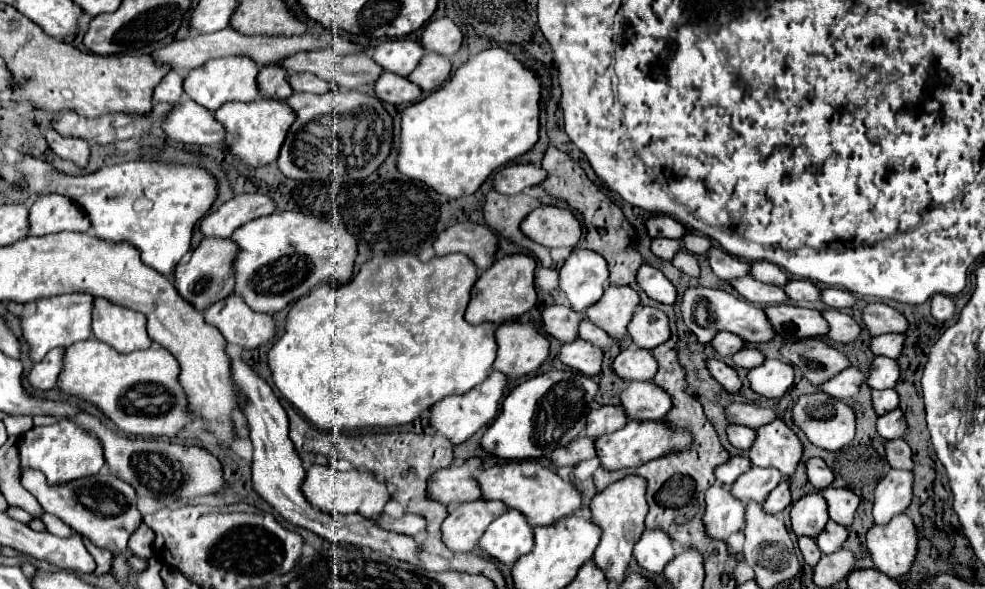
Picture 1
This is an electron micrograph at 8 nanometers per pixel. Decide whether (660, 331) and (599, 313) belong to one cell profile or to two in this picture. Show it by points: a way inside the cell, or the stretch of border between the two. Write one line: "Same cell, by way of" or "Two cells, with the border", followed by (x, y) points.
Two cells, with the border (628, 333), (628, 326), (631, 322), (631, 319), (633, 318), (633, 315), (635, 314), (635, 311), (638, 308), (642, 307)

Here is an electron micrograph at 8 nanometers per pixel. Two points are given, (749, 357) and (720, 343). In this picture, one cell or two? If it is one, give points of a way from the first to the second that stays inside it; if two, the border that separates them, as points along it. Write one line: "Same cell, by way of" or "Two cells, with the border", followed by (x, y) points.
Two cells, with the border (732, 356), (735, 353), (741, 351), (741, 349), (744, 349), (747, 345)

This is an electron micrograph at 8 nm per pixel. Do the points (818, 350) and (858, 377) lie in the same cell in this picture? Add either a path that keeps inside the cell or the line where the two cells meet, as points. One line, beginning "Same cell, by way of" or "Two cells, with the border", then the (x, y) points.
Two cells, with the border (819, 387), (823, 383), (829, 381), (830, 378), (836, 377), (839, 373), (842, 373), (843, 371), (845, 371), (845, 369), (848, 369), (852, 366)

